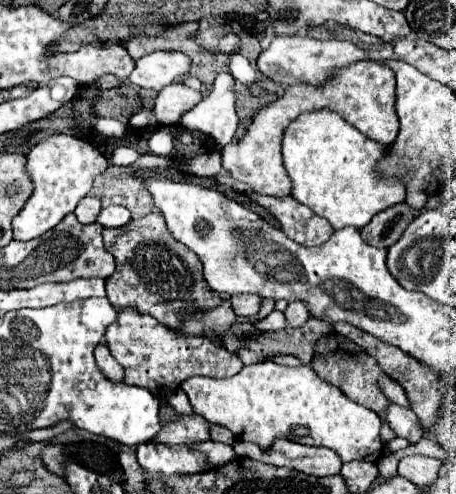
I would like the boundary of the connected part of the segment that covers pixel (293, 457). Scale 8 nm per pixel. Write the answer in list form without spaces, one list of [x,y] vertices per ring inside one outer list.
[[[237,440],[233,444],[233,450],[237,456],[255,458],[273,466],[285,466],[289,470],[297,470],[303,474],[313,476],[335,476],[341,472],[341,460],[339,456],[329,448],[313,448],[313,446],[301,446],[291,440],[277,440],[271,450],[263,452],[253,442],[241,442]]]

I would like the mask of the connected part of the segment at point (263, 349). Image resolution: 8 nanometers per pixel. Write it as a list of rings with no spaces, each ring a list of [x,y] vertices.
[[[311,316],[307,324],[303,324],[303,328],[285,328],[267,334],[255,332],[255,336],[251,336],[251,340],[237,354],[245,366],[263,362],[267,360],[267,356],[279,356],[279,354],[297,356],[303,364],[309,364],[313,358],[315,340],[331,332],[333,326],[329,322]]]

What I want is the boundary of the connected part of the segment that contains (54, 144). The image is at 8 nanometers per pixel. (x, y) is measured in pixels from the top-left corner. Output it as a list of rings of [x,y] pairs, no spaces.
[[[49,134],[37,142],[27,154],[27,174],[33,182],[33,194],[13,218],[13,238],[31,240],[37,234],[43,234],[57,226],[65,214],[73,212],[81,198],[85,198],[93,186],[93,178],[99,176],[109,162],[85,140],[79,140],[69,134]]]

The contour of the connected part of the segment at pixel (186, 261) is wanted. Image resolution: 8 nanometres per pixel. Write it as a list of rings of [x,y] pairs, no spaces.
[[[147,214],[143,218],[131,220],[123,228],[105,228],[103,242],[117,262],[117,270],[113,272],[113,276],[107,278],[107,298],[117,310],[133,308],[141,314],[151,314],[167,328],[177,328],[183,314],[189,314],[191,308],[213,308],[221,302],[221,298],[213,294],[205,284],[199,256],[169,234],[161,214]]]

